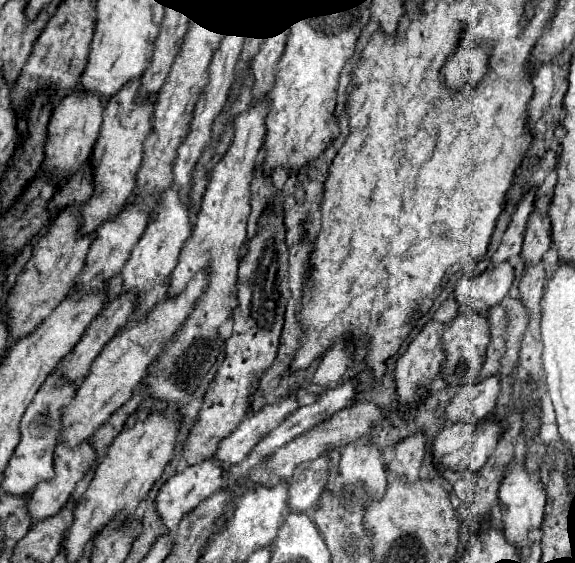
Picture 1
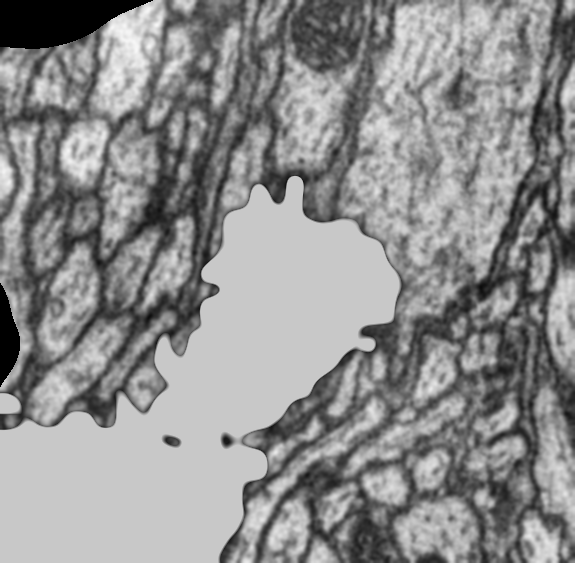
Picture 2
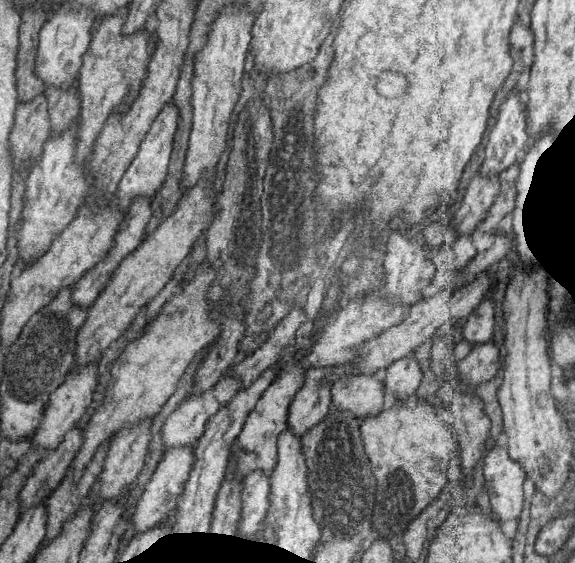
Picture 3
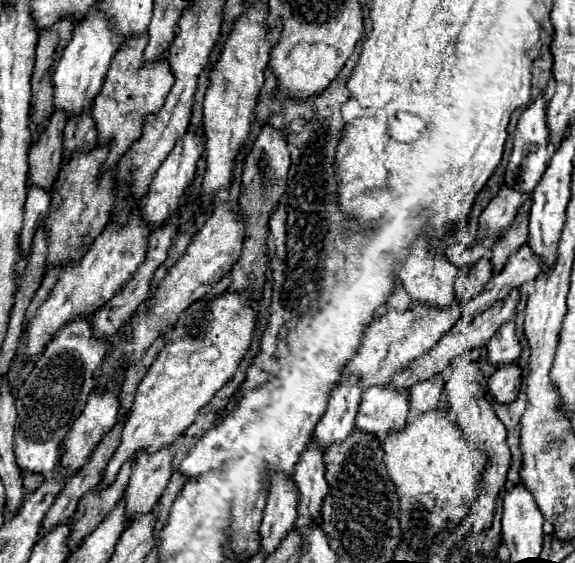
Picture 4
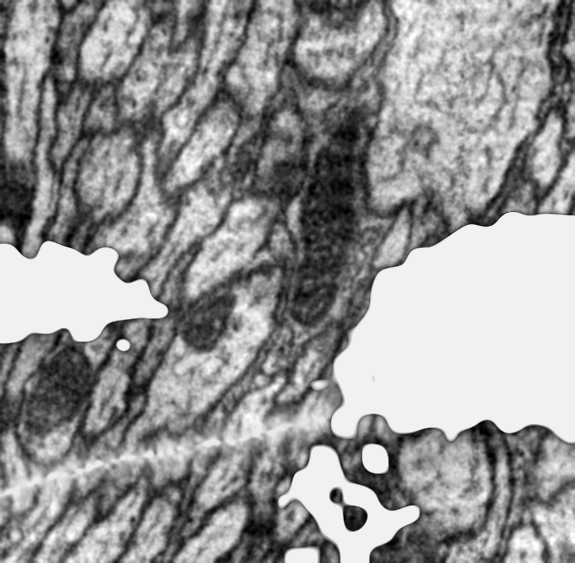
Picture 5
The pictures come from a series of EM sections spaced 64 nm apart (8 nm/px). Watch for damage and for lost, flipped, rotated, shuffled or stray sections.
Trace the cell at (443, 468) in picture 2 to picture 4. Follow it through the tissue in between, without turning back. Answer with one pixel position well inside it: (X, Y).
(426, 395)

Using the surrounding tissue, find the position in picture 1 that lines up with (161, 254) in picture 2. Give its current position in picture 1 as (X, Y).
(158, 211)

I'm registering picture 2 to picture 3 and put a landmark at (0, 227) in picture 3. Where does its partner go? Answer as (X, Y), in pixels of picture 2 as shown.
(32, 314)

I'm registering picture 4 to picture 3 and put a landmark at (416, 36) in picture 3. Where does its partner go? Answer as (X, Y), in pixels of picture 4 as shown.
(426, 79)

